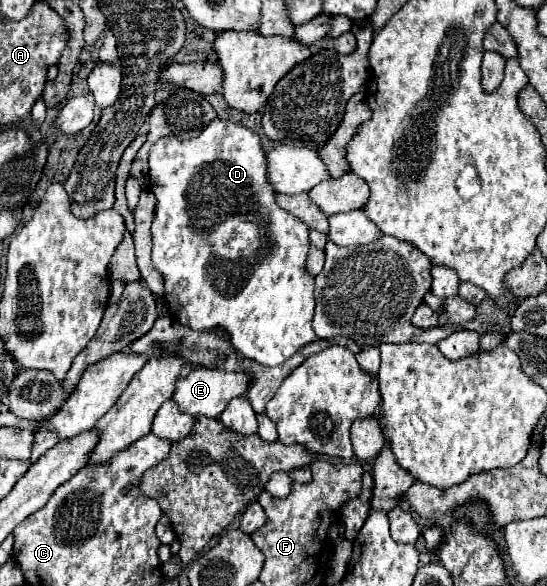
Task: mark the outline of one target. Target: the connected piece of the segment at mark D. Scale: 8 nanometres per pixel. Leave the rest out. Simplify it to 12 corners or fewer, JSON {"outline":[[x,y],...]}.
{"outline":[[259,136],[149,154],[175,320],[279,366],[317,340],[309,228]]}

